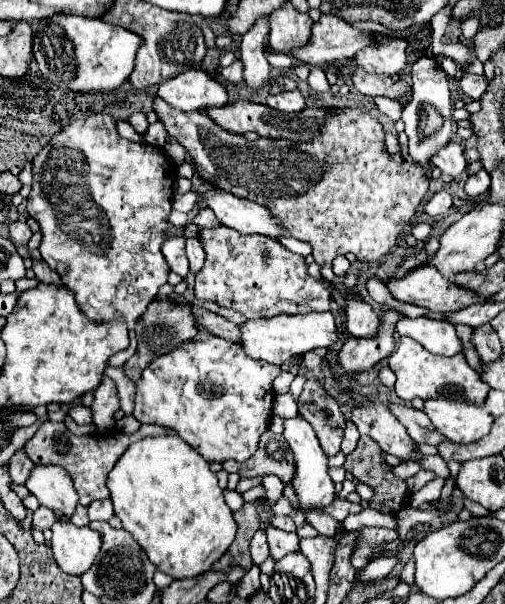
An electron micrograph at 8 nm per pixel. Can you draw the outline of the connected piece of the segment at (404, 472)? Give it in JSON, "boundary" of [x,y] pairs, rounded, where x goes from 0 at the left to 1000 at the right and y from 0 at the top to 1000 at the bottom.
{"boundary":[[[812,763],[806,767],[794,767],[786,772],[776,773],[776,781],[790,791],[804,795],[806,791],[818,790],[834,776],[832,768],[822,763]]]}

